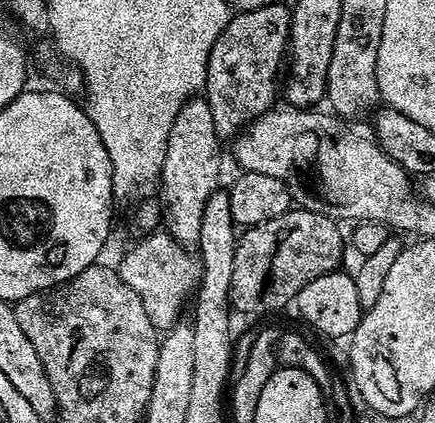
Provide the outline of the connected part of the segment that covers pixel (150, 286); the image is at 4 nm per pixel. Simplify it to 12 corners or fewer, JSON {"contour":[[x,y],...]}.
{"contour":[[148,232],[118,273],[157,331],[181,321],[202,267],[185,243]]}

